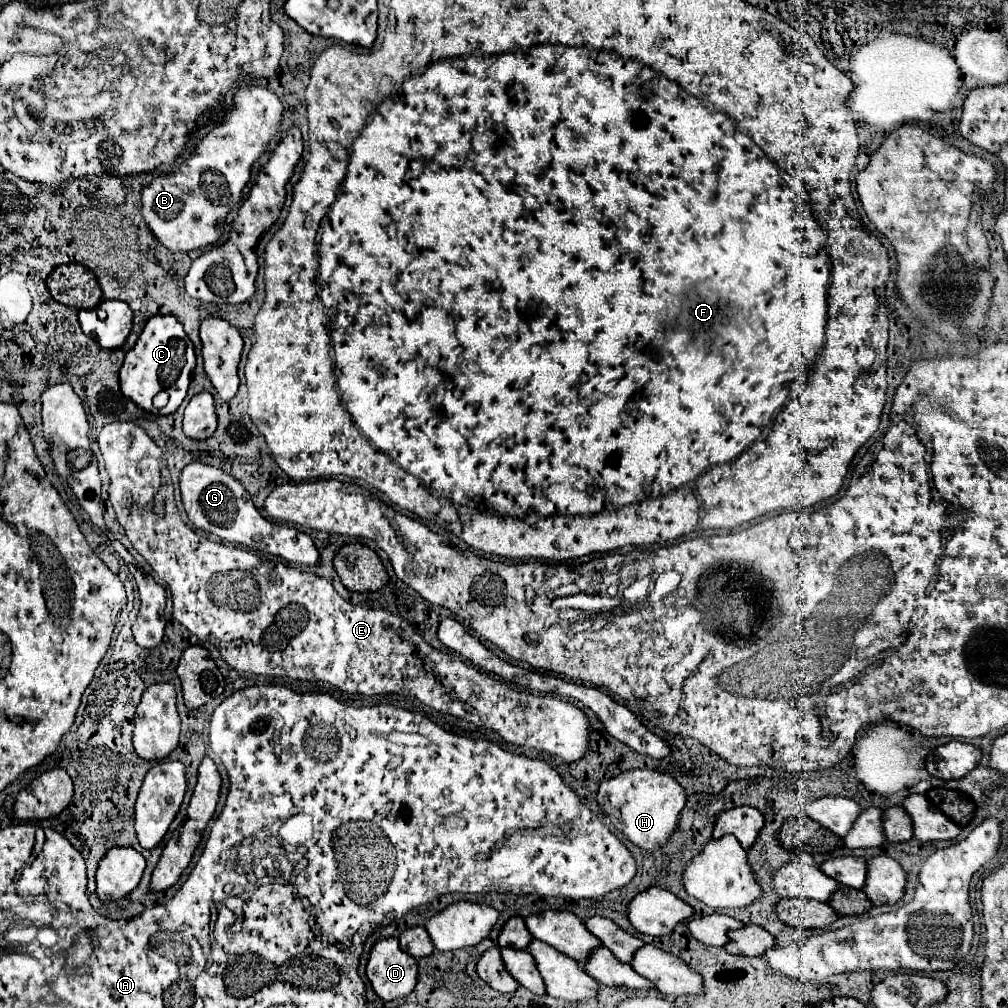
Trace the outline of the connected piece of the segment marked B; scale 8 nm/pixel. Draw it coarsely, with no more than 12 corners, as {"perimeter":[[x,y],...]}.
{"perimeter":[[240,84],[192,156],[142,188],[170,252],[222,238],[284,106]]}

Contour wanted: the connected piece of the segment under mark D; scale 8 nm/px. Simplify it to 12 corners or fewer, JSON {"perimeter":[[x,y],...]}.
{"perimeter":[[398,938],[372,948],[366,976],[382,1000],[414,990],[418,962]]}

